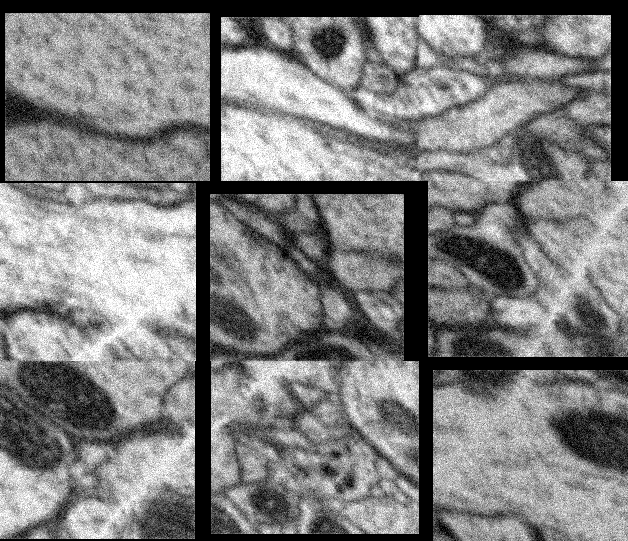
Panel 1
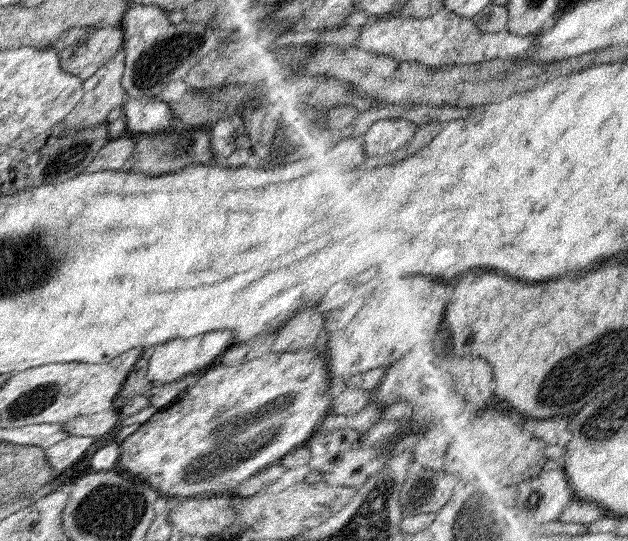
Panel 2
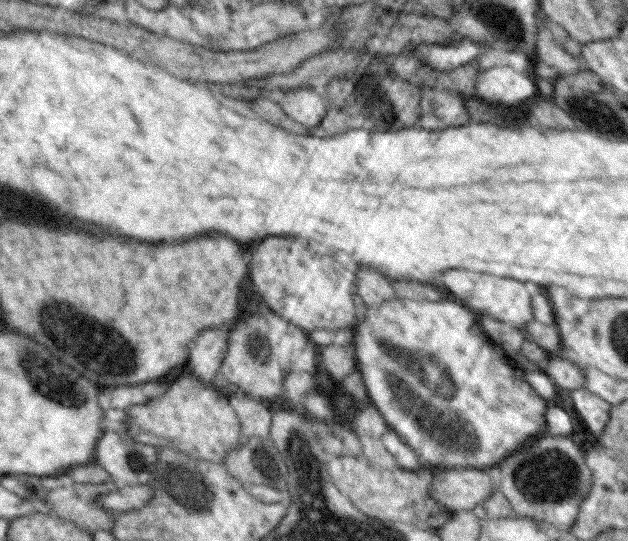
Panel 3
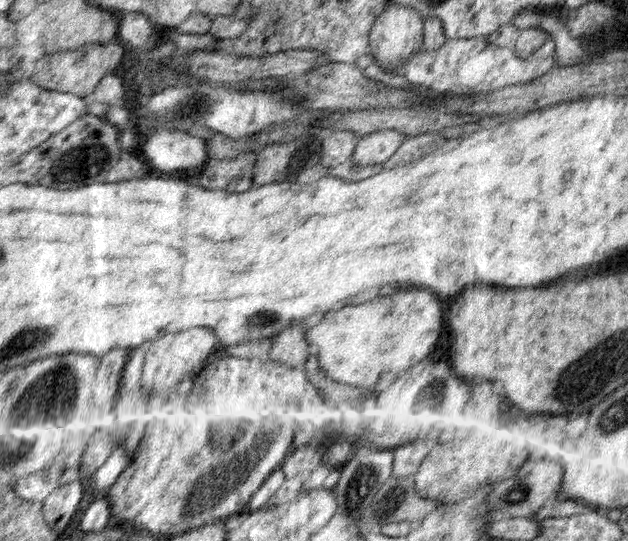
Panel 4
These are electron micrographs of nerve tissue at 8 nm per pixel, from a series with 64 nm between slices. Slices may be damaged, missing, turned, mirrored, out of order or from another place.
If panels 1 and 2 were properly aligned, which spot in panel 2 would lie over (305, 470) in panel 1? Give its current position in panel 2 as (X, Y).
(391, 453)

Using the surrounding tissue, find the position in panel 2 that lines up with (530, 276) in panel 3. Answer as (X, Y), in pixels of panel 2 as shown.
(143, 349)

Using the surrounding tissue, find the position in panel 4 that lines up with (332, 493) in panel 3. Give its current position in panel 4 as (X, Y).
(331, 521)

